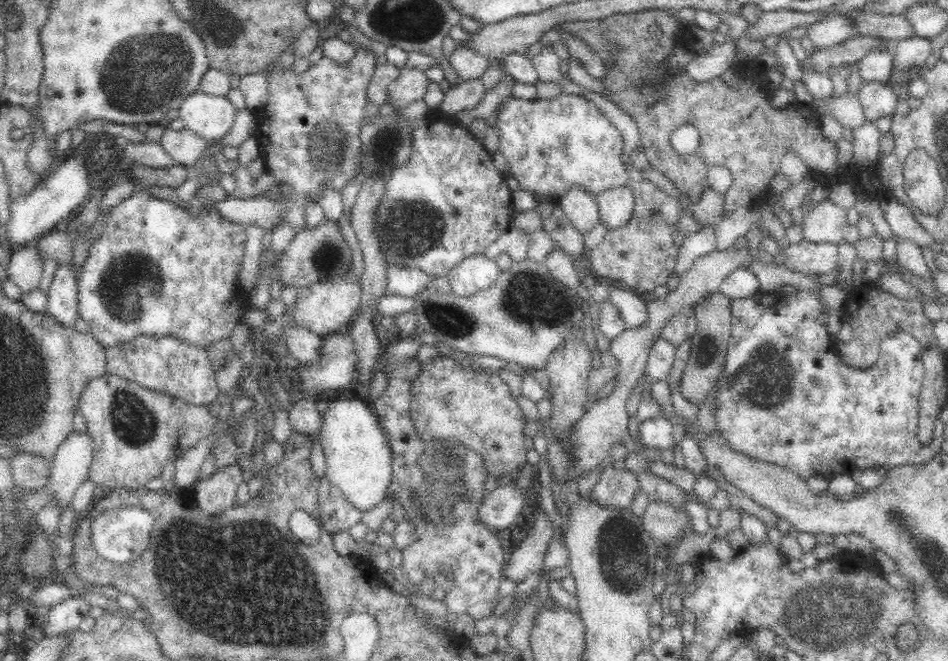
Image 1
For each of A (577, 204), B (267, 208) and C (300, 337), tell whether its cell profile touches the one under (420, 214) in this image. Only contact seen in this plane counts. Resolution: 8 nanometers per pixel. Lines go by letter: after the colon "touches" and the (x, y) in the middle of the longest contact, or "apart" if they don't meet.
A: apart
B: apart
C: apart

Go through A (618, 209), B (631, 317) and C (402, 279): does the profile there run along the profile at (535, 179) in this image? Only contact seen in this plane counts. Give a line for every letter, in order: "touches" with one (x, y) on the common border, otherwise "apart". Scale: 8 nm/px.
A: touches (611, 187)
B: apart
C: apart

